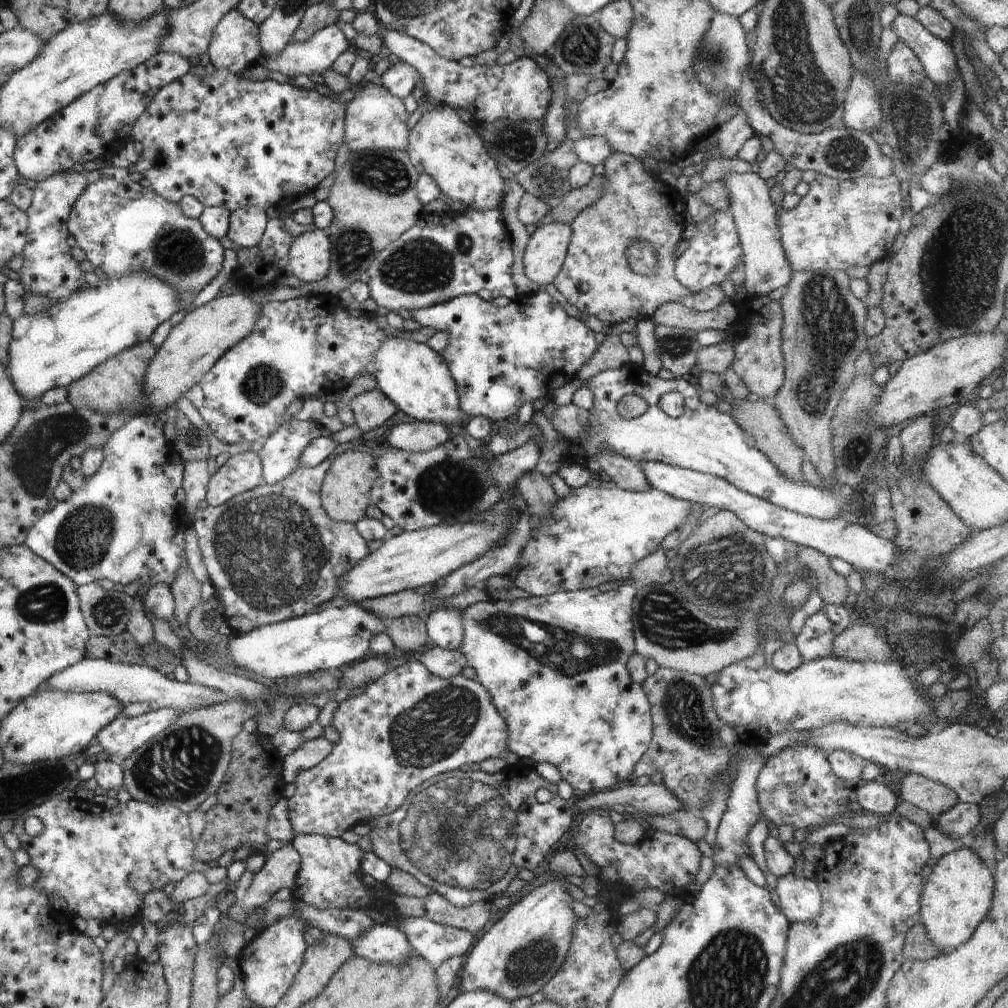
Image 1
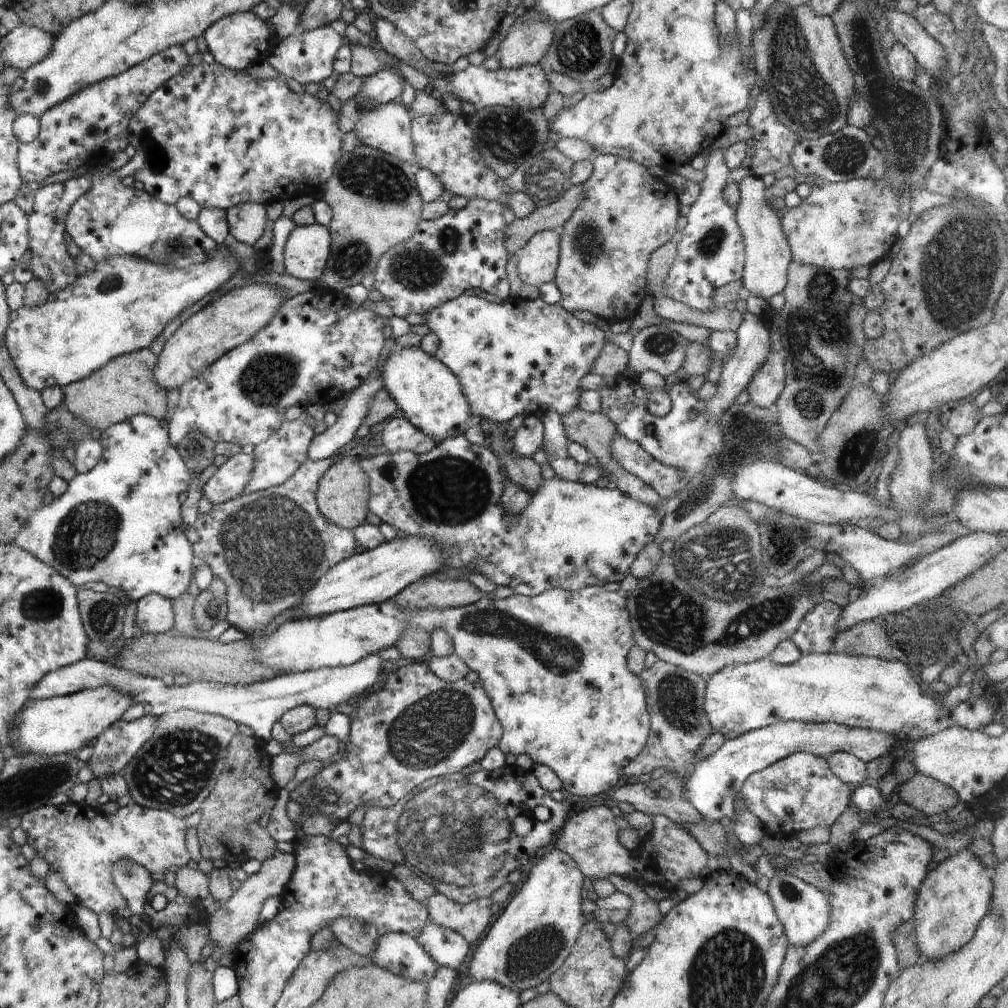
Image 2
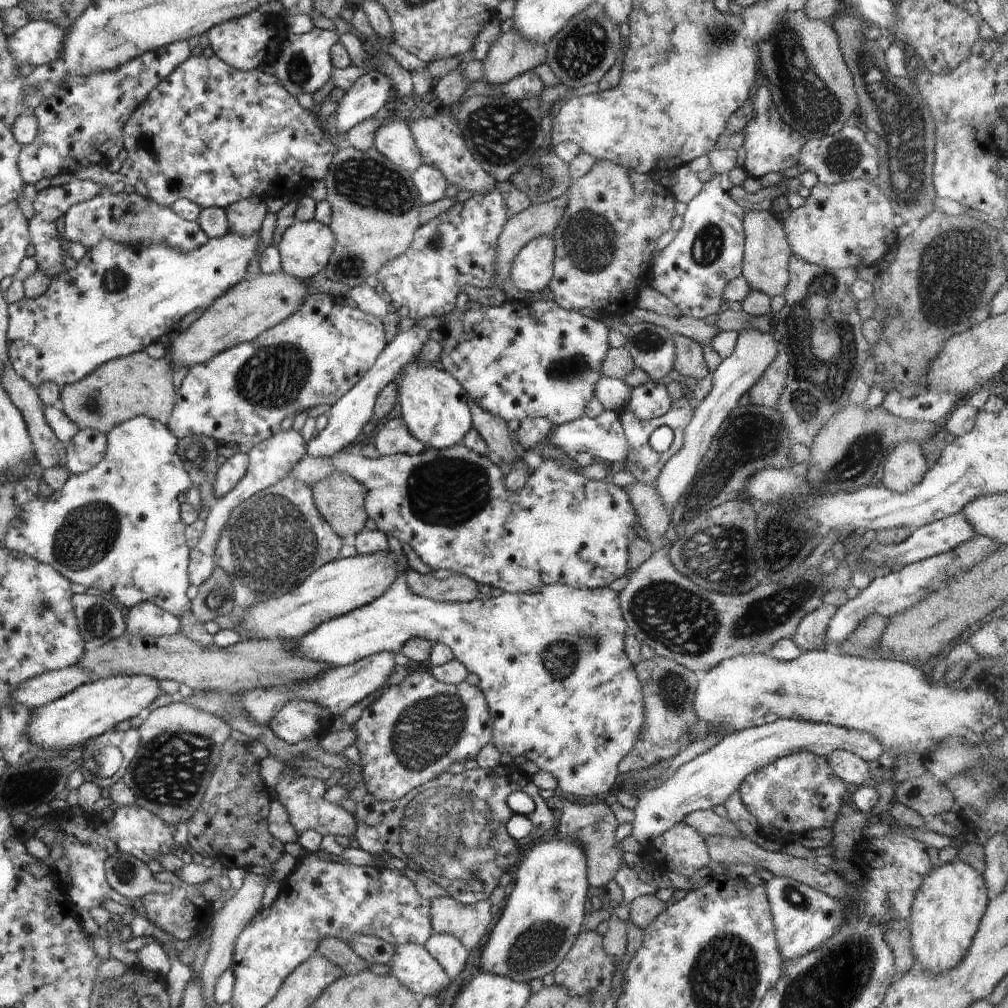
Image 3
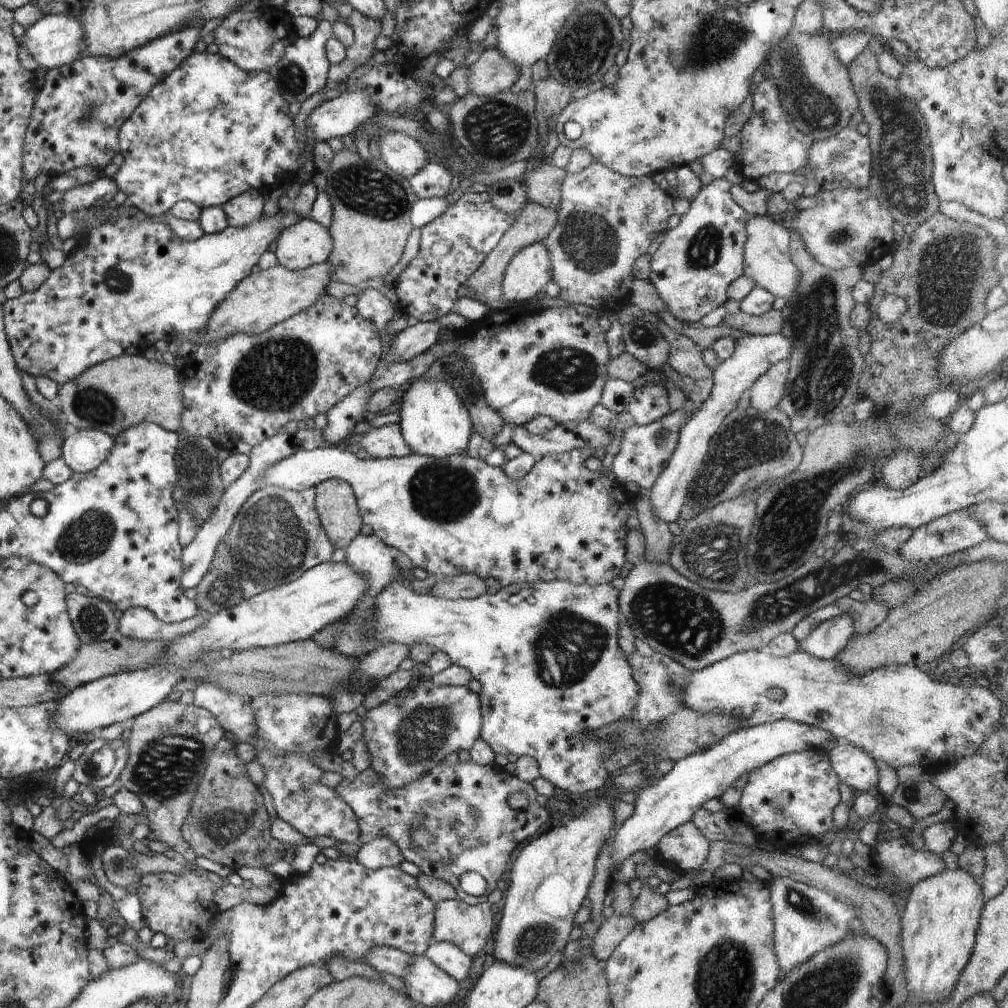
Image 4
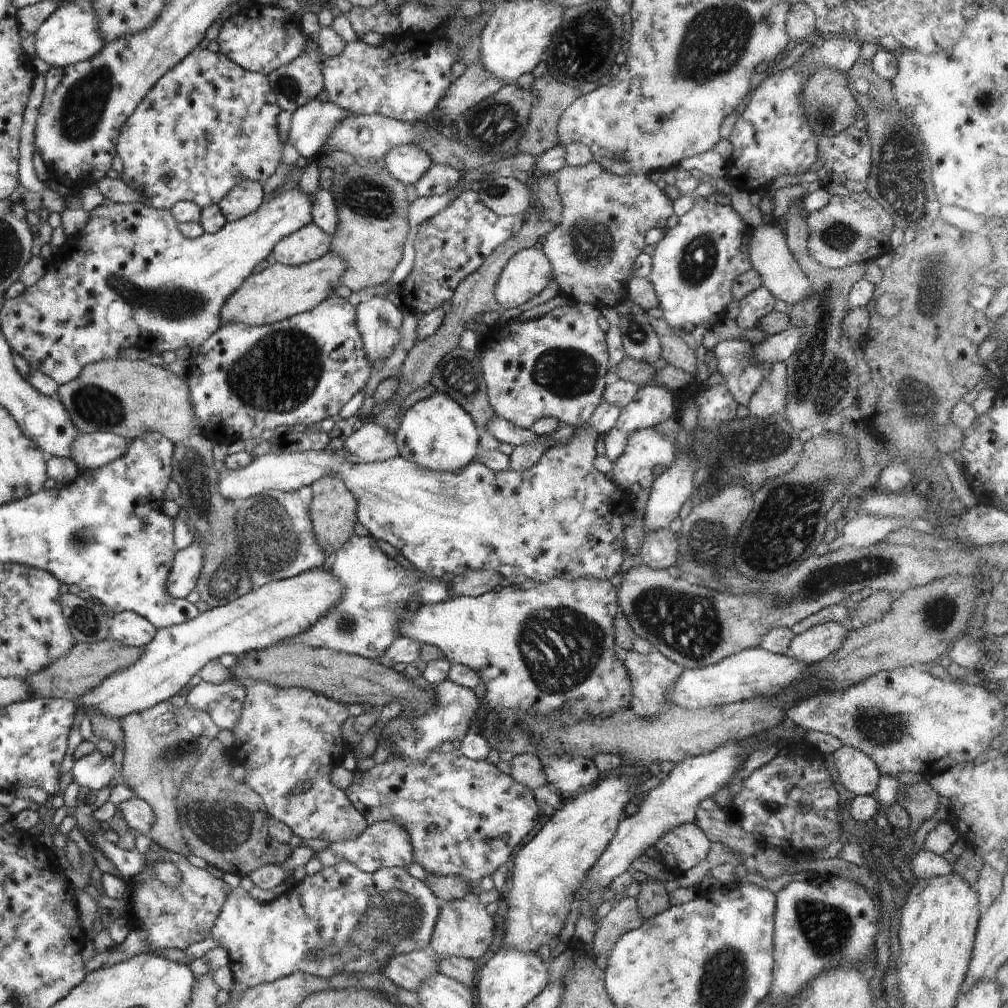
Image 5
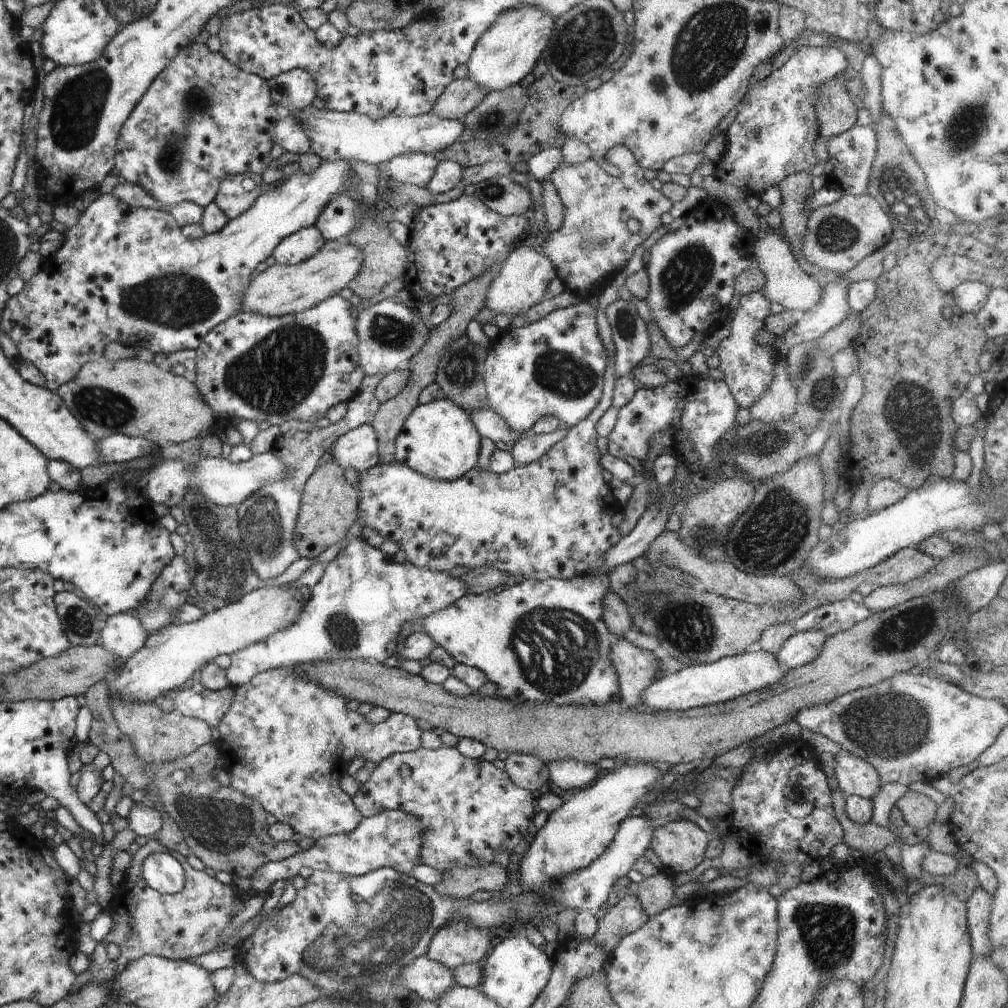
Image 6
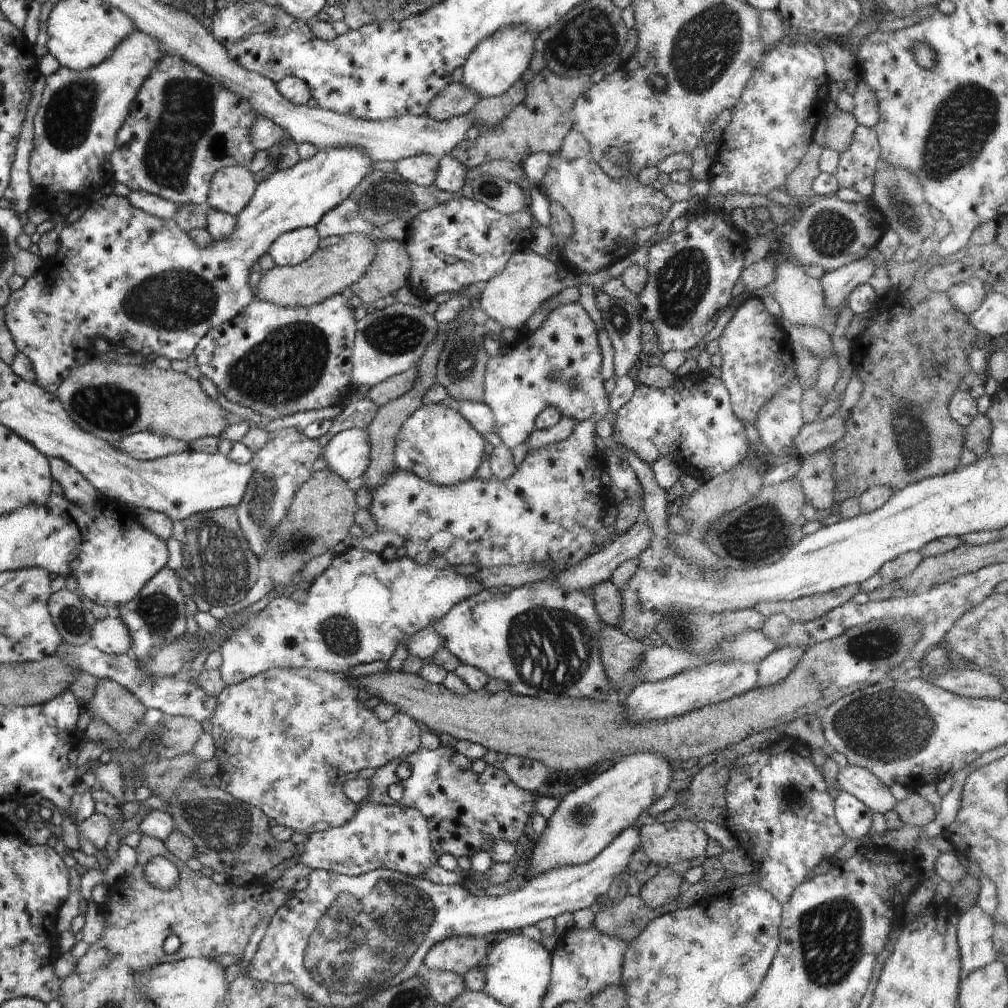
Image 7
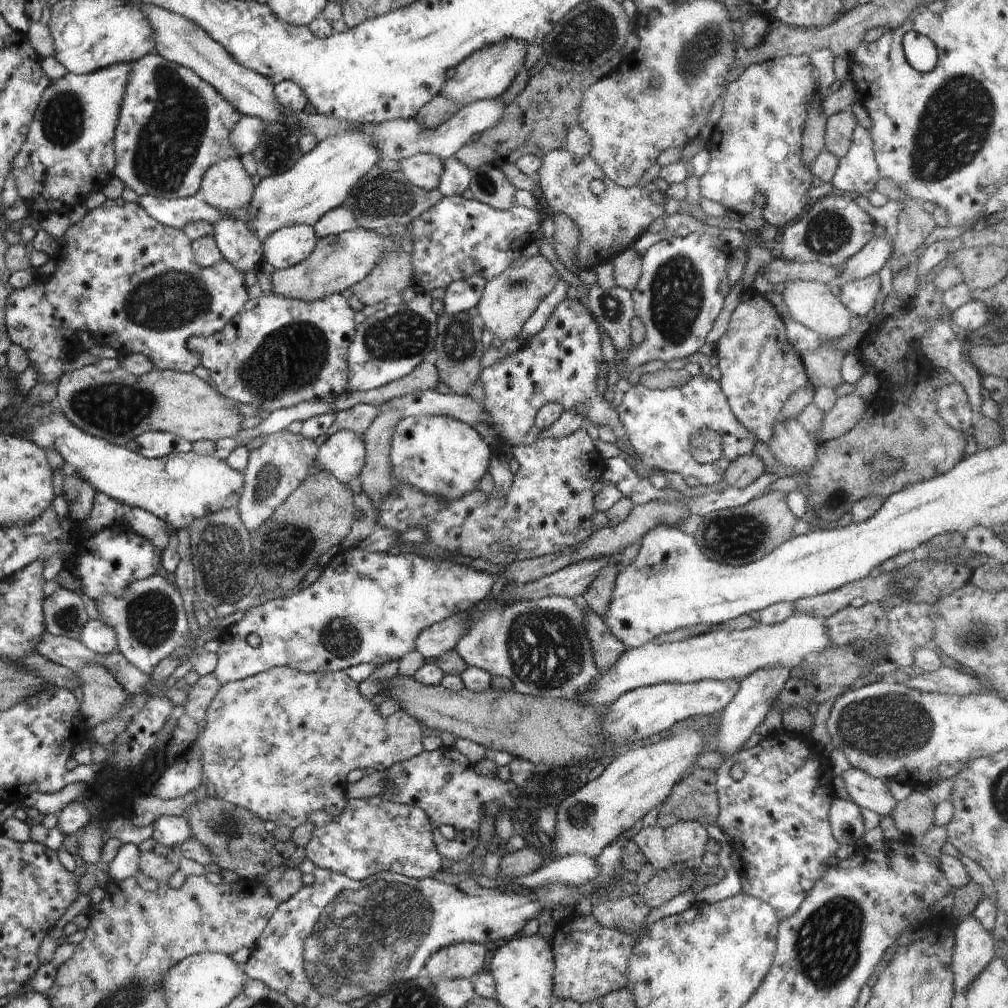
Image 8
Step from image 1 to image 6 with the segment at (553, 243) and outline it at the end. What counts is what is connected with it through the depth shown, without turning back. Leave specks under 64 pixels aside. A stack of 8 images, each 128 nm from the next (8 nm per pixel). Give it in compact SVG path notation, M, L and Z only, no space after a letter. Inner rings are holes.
M519 244L512 248L508 258L498 268L498 274L487 288L487 307L497 314L515 317L522 311L542 301L542 296L551 280L557 277L551 260L534 250L534 245Z

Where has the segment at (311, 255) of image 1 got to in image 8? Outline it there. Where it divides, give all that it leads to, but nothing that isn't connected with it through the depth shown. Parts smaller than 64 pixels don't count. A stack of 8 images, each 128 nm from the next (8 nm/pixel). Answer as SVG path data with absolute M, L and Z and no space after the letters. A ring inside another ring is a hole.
M313 226L282 227L263 242L262 258L276 269L292 267L308 258L317 242L318 238Z

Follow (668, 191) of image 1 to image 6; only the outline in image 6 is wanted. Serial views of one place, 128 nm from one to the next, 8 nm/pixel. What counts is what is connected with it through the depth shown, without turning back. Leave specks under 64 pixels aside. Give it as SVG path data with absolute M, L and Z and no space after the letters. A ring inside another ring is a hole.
M590 158L580 164L568 164L564 160L549 178L555 186L562 204L565 206L565 217L557 233L549 233L548 239L543 242L545 255L551 260L557 276L563 281L566 290L576 293L583 299L599 294L598 284L611 282L619 272L625 268L634 249L661 226L660 216L669 212L673 202L654 189L650 181L642 176L642 167L638 168L630 178L609 175L594 159ZM630 218L636 219L638 228L633 233L628 228Z

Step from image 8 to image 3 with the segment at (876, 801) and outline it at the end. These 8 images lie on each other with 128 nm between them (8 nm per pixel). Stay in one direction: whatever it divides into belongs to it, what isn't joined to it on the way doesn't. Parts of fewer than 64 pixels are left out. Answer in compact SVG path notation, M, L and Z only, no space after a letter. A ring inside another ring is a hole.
M836 749L827 756L827 761L832 767L834 774L848 784L860 786L872 778L870 774L870 763L866 762L860 755L844 749Z

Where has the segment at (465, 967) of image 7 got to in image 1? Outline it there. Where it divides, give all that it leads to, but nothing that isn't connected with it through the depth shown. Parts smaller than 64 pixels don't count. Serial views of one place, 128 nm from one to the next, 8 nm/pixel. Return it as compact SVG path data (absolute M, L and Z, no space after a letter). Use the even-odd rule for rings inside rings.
M433 891L426 896L425 916L441 925L450 925L475 935L490 918L490 902L478 901L467 907L457 907Z

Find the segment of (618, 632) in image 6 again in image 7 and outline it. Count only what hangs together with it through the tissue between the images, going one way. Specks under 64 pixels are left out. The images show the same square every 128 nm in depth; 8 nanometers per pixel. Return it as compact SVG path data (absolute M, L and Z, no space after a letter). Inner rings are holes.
M608 579L592 588L592 596L601 622L611 627L618 627L623 614L621 591Z

